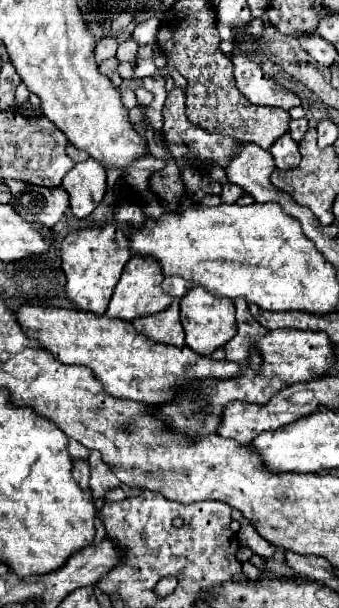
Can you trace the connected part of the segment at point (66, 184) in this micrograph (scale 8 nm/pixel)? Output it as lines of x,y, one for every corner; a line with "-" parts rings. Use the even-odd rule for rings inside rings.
85,160
65,174
61,188
69,194
69,208
75,218
87,218
103,200
107,190
105,168
97,160

